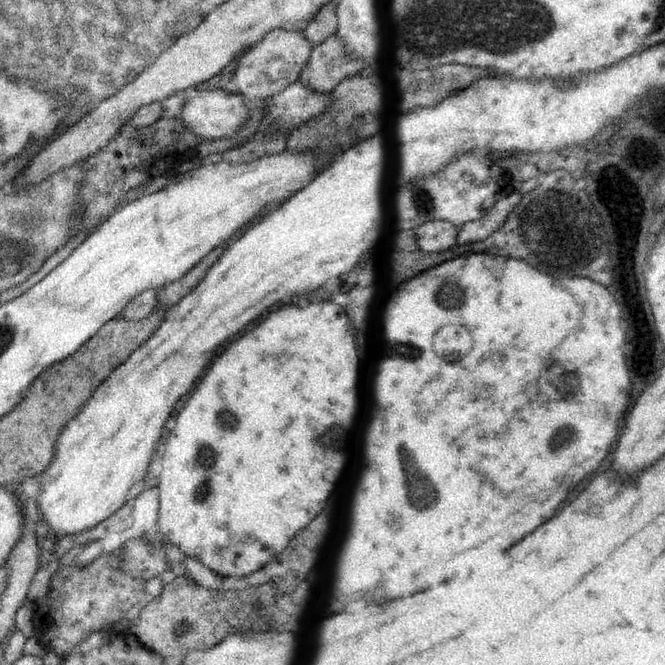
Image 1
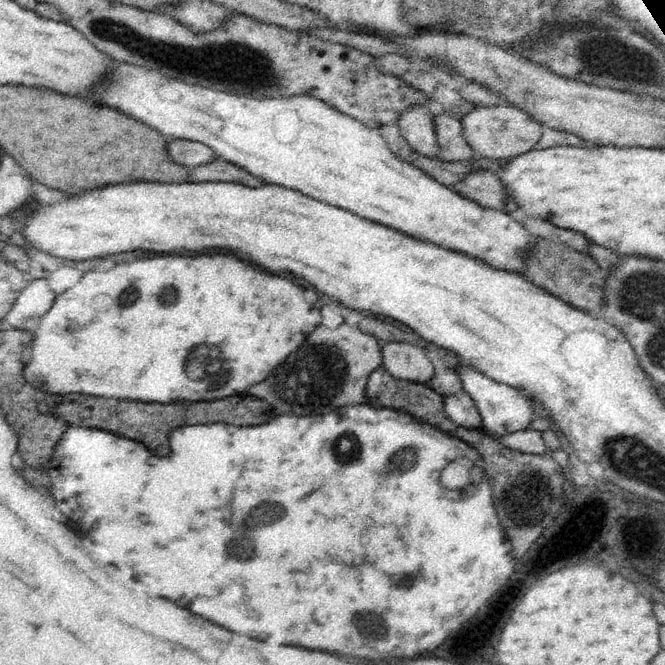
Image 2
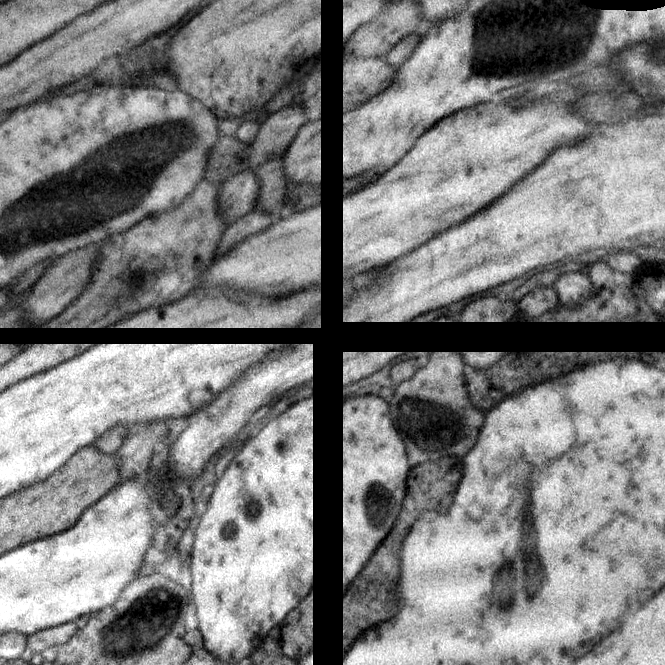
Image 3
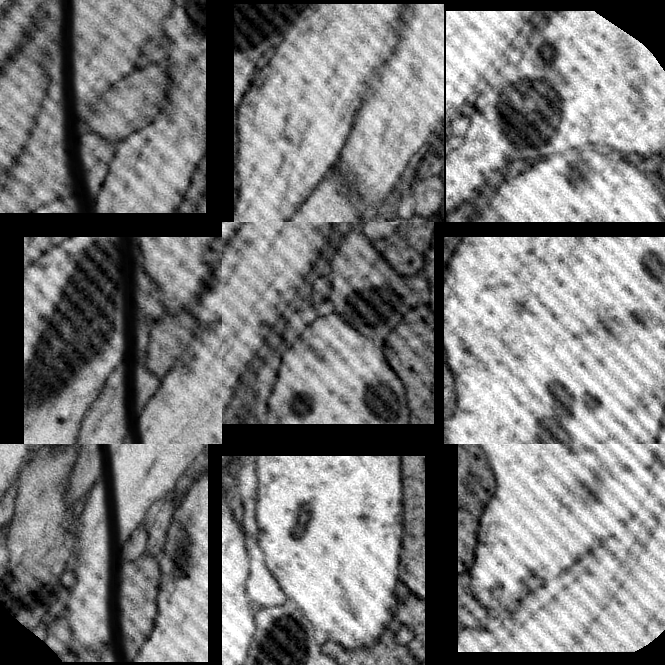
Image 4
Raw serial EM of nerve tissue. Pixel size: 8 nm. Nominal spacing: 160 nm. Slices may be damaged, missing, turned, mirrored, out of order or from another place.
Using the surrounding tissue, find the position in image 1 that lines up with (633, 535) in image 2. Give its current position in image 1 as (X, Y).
(662, 168)

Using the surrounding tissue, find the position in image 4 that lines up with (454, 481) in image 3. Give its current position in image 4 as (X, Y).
(423, 345)

